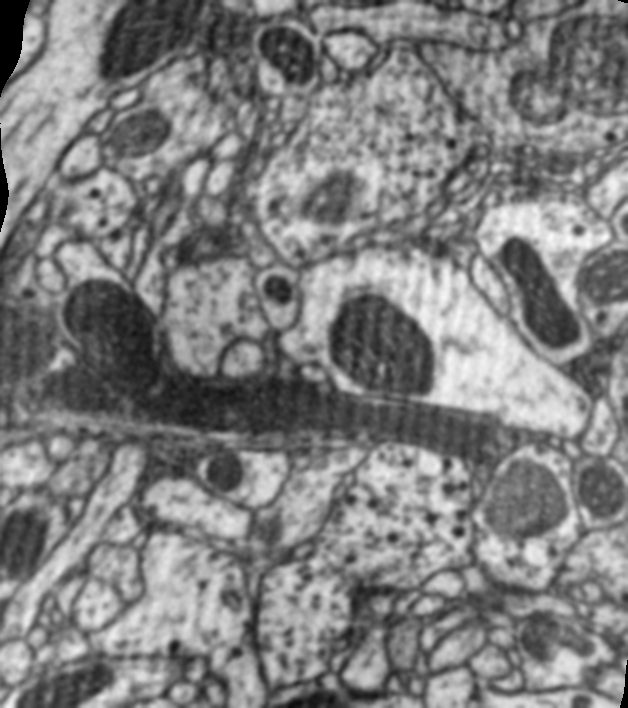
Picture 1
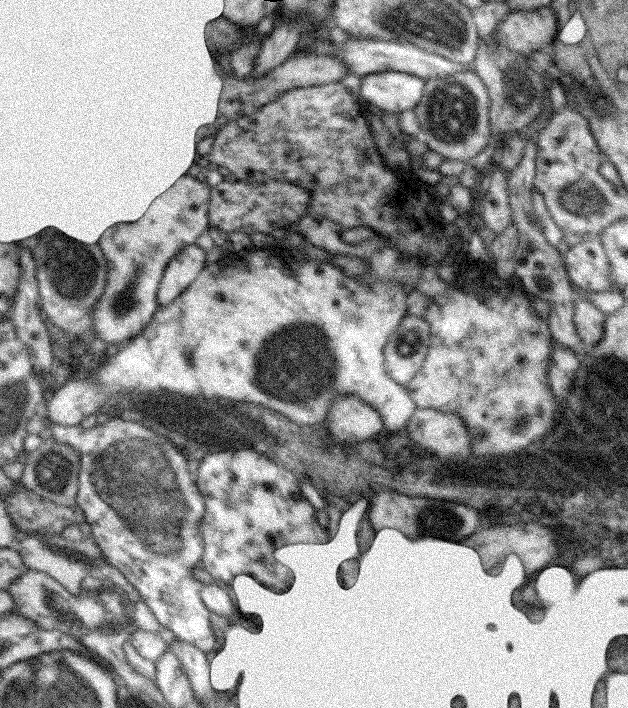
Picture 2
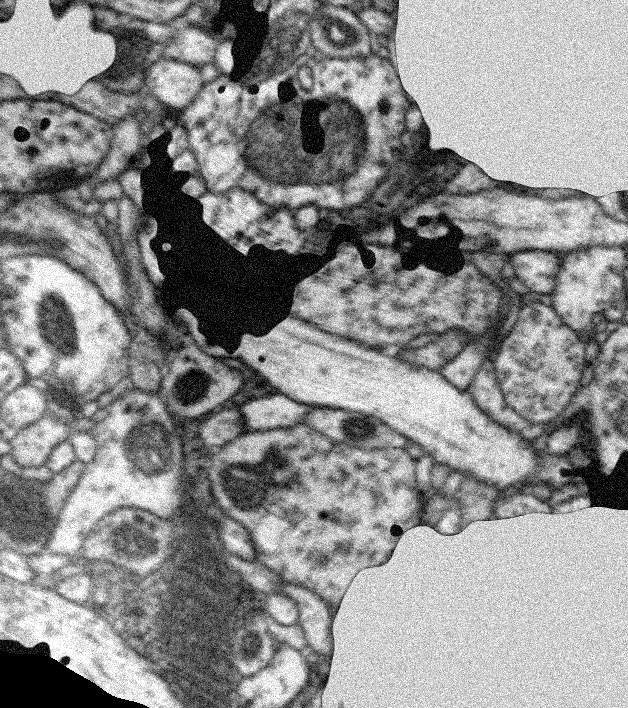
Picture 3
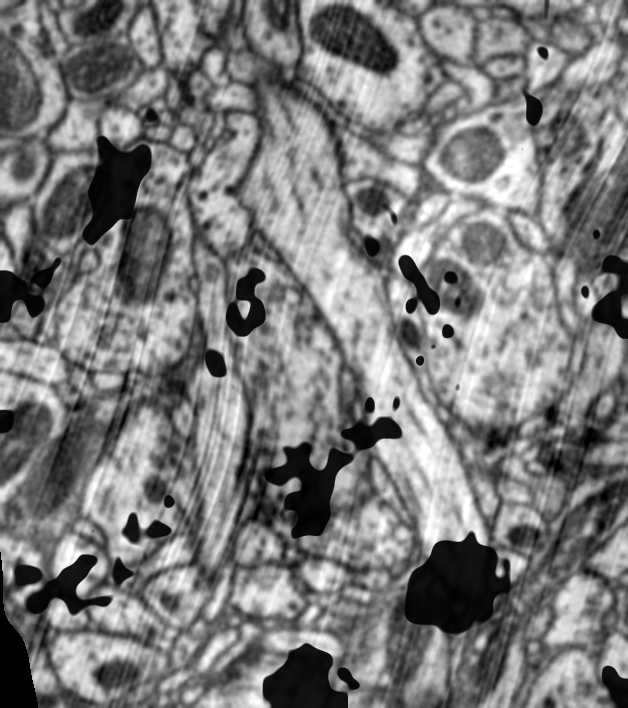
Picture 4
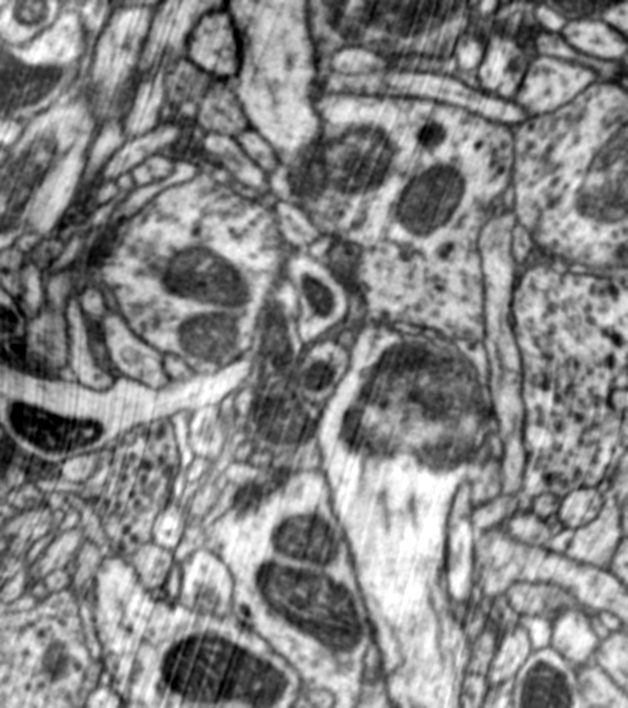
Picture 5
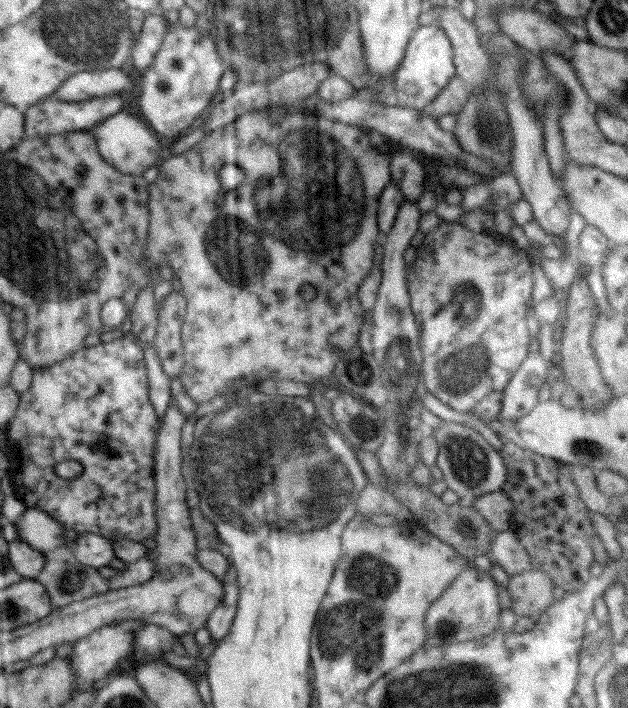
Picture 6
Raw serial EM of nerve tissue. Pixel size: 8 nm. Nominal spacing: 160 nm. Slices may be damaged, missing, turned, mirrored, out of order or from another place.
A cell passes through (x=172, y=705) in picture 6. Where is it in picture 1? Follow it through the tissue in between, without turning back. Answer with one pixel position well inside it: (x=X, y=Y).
(x=456, y=649)

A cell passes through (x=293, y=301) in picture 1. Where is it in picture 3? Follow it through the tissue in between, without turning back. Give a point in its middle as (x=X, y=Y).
(x=364, y=432)

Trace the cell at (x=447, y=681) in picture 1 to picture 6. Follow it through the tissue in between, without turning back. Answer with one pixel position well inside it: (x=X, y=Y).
(x=92, y=550)

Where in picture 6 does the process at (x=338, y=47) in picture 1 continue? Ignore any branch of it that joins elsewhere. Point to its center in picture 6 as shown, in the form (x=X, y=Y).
(x=427, y=67)

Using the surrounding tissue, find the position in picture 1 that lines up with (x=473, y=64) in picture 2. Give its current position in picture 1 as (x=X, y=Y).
(x=279, y=8)

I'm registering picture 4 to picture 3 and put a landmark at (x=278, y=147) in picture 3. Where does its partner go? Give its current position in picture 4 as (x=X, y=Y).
(x=151, y=232)

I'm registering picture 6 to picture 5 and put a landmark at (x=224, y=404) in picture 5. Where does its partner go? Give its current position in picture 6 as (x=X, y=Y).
(x=451, y=441)

